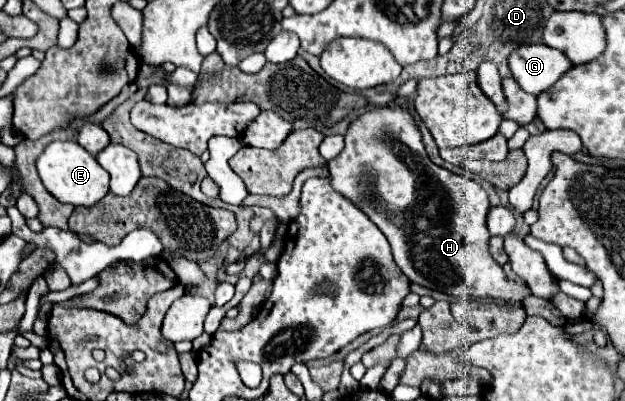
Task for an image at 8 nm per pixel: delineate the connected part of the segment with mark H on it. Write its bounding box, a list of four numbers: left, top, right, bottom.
[328,107,530,303]

